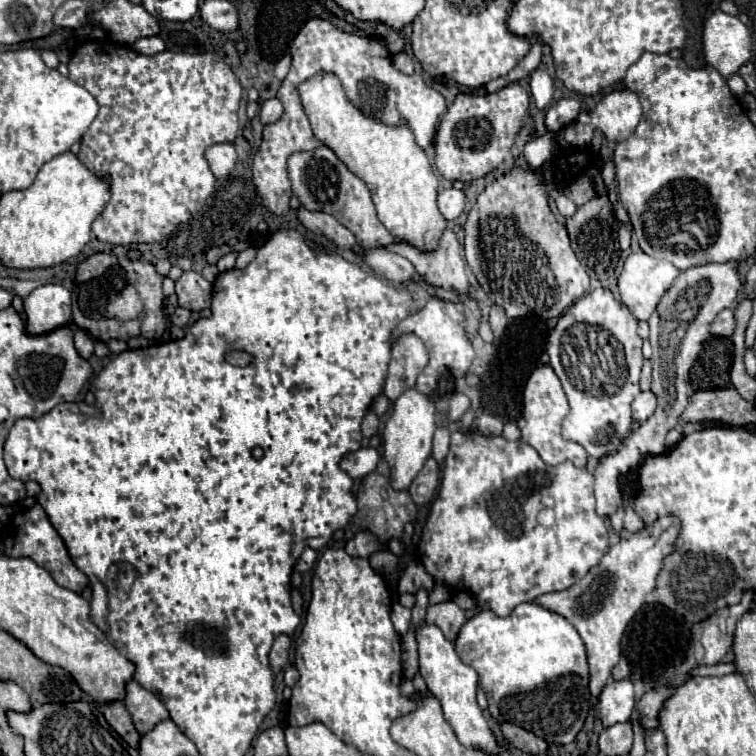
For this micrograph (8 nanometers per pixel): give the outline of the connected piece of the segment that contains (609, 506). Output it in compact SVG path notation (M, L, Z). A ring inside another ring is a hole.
M704 264L684 270L672 284L672 288L660 300L656 312L650 316L650 344L652 344L652 366L654 380L652 392L658 396L656 412L642 424L638 424L632 434L624 440L622 448L614 454L608 454L600 460L594 470L594 494L596 494L596 512L602 518L608 518L622 500L618 478L632 468L638 468L640 462L650 454L662 454L666 450L666 432L676 426L680 414L684 412L690 394L690 368L694 366L698 354L704 348L704 340L710 336L710 326L714 318L724 308L736 306L736 296L742 286L738 266L728 264Z

